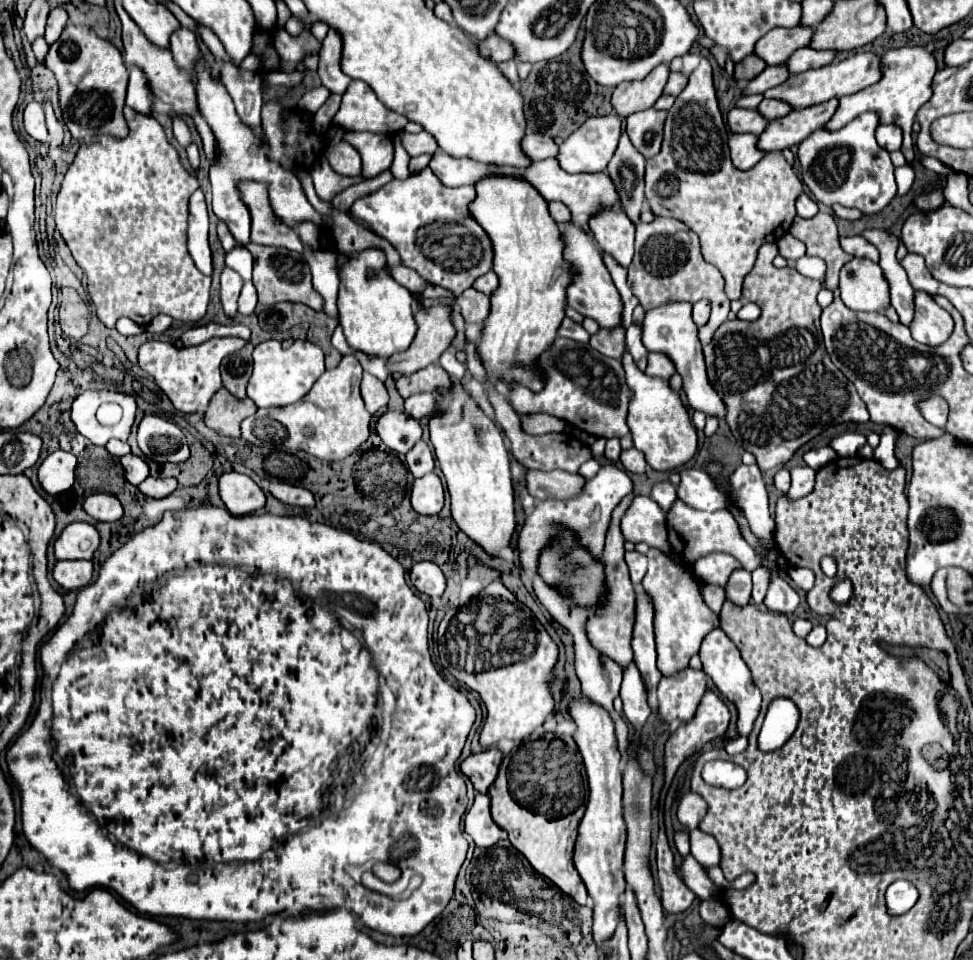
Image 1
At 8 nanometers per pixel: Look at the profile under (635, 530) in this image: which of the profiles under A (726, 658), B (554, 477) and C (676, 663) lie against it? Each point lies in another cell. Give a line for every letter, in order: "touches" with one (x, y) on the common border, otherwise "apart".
A: apart
B: apart
C: touches (661, 551)

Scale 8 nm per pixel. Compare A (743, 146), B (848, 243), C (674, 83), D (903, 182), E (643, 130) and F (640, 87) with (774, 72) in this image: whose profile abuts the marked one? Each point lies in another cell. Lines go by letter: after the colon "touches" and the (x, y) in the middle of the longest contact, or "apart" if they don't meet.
A: apart
B: apart
C: apart
D: apart
E: apart
F: apart

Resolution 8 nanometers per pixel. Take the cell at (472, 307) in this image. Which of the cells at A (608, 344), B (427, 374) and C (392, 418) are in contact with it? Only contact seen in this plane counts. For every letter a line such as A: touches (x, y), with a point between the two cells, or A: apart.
A: apart
B: apart
C: apart

